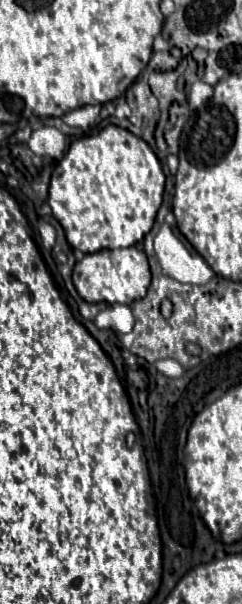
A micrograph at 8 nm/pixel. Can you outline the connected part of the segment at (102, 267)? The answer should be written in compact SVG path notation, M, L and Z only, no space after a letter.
M138 246L118 248L118 250L100 250L86 254L72 272L74 286L86 302L108 302L108 304L130 304L136 298L144 298L150 286L150 268L148 258Z

